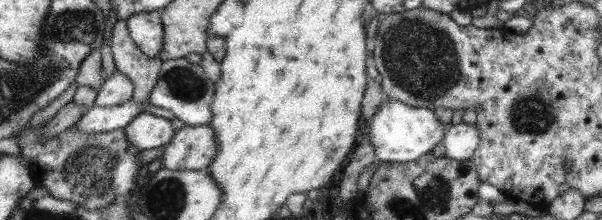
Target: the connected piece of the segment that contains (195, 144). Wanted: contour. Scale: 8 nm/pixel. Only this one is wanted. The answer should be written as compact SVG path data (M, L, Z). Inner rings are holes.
M208 125L184 126L176 132L160 156L166 170L206 171L214 160L215 134Z

